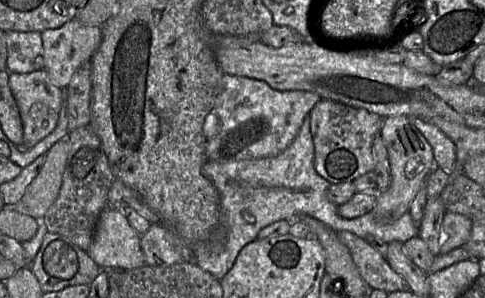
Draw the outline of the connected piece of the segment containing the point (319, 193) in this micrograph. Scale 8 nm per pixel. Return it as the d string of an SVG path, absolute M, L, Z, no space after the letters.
M309 112L294 141L276 156L226 163L206 161L203 173L214 184L220 196L222 234L219 236L218 232L215 233L210 241L194 242L191 246L193 262L221 280L232 268L243 247L257 239L261 229L280 220L294 221L298 215L308 215L322 221L334 231L348 231L363 239L371 236L384 242L404 243L418 236L419 225L408 212L392 221L381 221L373 212L353 219L341 217L338 206L327 198L331 183L317 173L314 157Z

